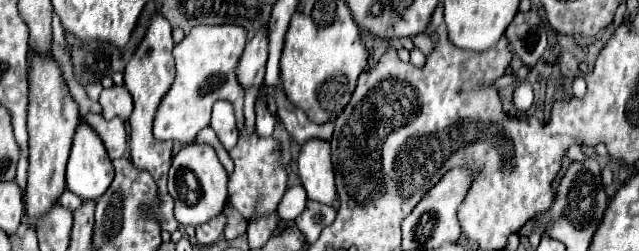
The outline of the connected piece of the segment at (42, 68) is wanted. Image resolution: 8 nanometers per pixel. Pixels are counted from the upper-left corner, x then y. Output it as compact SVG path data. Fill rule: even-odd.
M31 54L27 68L29 106L27 106L27 132L29 132L29 182L25 192L25 212L29 218L39 218L65 190L65 162L73 130L79 126L77 102L71 98L59 62L51 54Z

